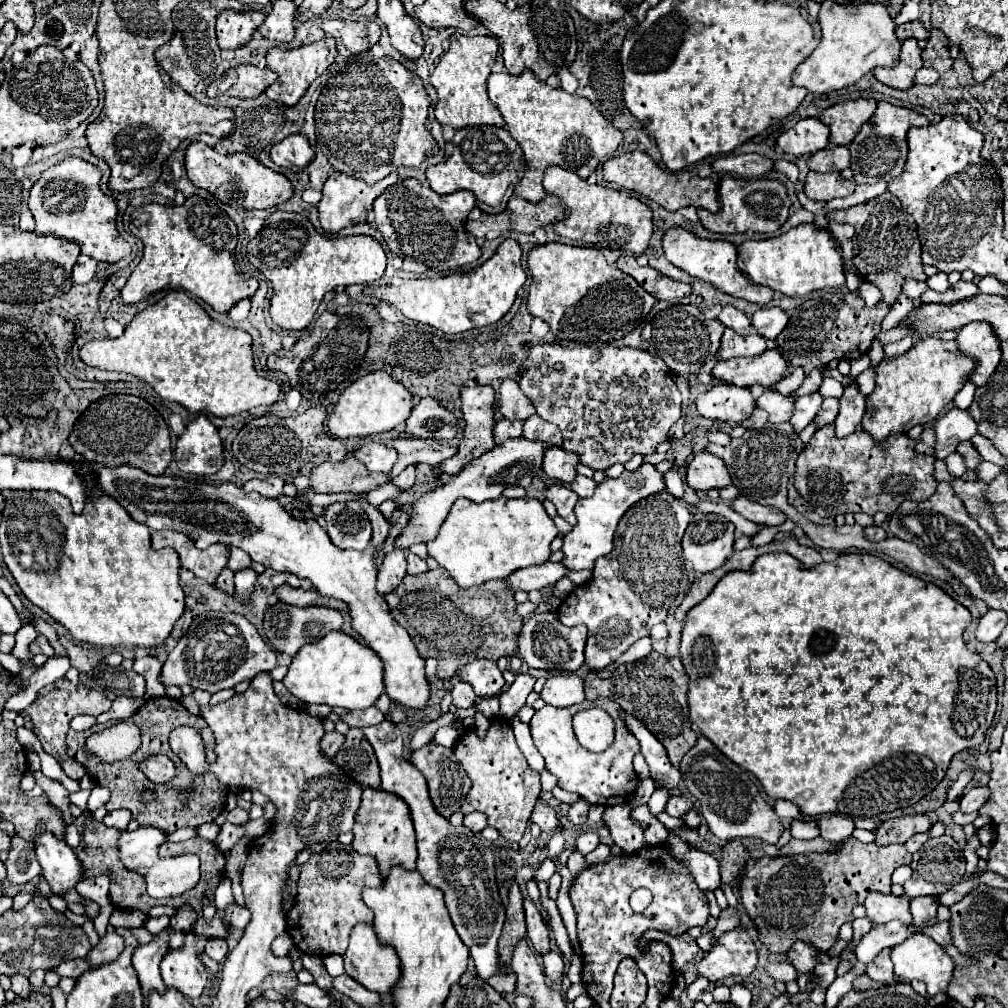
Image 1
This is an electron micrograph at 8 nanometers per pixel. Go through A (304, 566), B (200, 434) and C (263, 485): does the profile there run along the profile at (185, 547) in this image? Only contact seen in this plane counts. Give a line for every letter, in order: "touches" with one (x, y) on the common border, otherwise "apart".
A: touches (191, 539)
B: apart
C: apart

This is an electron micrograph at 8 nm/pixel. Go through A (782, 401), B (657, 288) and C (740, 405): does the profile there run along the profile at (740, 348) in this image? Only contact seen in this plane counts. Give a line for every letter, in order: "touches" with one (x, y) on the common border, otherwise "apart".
A: apart
B: apart
C: apart

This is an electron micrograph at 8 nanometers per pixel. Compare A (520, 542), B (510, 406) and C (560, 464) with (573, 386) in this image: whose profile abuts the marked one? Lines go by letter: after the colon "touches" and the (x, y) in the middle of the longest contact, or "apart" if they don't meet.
A: apart
B: touches (527, 397)
C: touches (572, 451)

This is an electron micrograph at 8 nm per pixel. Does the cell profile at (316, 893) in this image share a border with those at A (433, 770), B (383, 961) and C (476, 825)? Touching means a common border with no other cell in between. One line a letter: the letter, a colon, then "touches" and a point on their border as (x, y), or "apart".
A: apart
B: touches (351, 932)
C: apart

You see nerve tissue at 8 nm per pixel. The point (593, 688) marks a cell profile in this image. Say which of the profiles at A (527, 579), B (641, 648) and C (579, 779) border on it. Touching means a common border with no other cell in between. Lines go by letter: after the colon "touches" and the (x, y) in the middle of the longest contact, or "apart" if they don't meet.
A: apart
B: touches (632, 661)
C: touches (605, 697)

